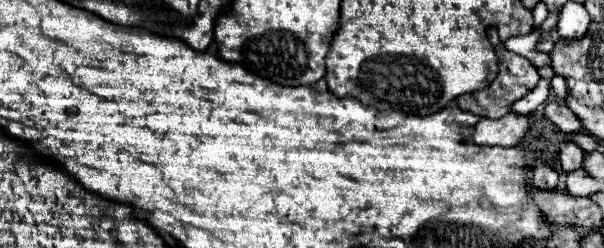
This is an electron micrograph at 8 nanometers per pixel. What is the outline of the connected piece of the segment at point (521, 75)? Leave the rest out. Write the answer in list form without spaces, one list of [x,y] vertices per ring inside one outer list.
[[[506,52],[504,58],[500,60],[500,70],[496,74],[496,78],[492,80],[492,84],[488,88],[484,88],[482,92],[476,92],[476,94],[464,94],[460,98],[456,98],[458,106],[462,110],[470,110],[472,114],[478,114],[478,116],[488,116],[488,118],[500,118],[504,114],[510,112],[510,106],[512,102],[516,102],[518,98],[522,98],[526,92],[530,92],[536,84],[538,84],[540,76],[538,76],[538,70],[536,66],[524,58],[524,56],[518,56],[518,54],[512,54],[512,52]]]

